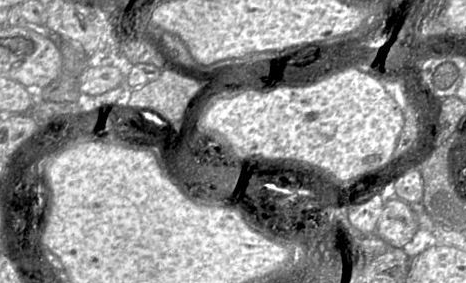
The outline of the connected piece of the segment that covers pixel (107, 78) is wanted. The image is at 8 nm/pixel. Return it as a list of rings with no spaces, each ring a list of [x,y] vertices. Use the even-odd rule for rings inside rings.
[[[89,67],[79,78],[79,90],[82,95],[97,96],[118,87],[123,82],[124,76],[117,67]]]

